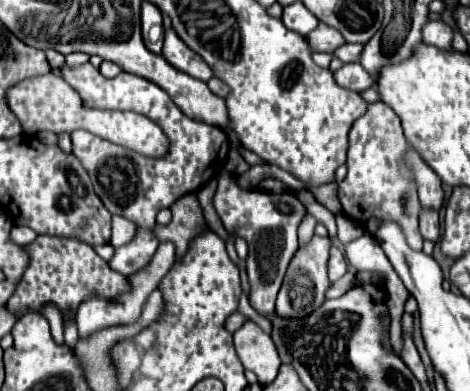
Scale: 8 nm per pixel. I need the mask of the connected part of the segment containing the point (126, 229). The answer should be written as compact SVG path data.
M112 215L112 237L110 237L110 245L114 248L120 245L126 245L132 237L136 237L138 233L138 225L132 223L126 217L120 215Z

